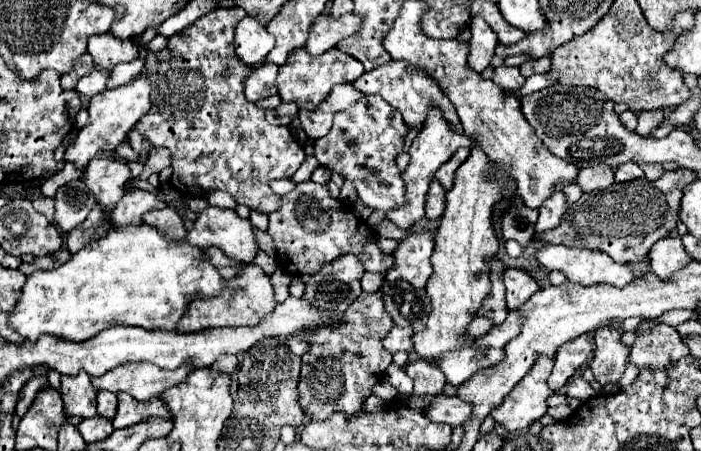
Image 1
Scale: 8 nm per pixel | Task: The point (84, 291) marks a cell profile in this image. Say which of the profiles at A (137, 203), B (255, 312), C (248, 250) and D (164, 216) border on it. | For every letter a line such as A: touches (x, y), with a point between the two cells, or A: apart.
A: touches (127, 226)
B: touches (199, 297)
C: touches (194, 244)
D: touches (163, 232)

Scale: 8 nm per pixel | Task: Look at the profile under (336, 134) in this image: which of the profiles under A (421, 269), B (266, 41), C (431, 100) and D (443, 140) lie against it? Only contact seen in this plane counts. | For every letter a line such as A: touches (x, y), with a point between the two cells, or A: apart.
A: apart
B: apart
C: touches (390, 106)
D: touches (405, 194)

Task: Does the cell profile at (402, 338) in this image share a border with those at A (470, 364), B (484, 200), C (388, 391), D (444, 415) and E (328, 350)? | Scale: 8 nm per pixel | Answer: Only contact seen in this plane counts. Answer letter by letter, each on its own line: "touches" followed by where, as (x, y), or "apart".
A: apart
B: touches (412, 342)
C: apart
D: apart
E: touches (382, 341)

